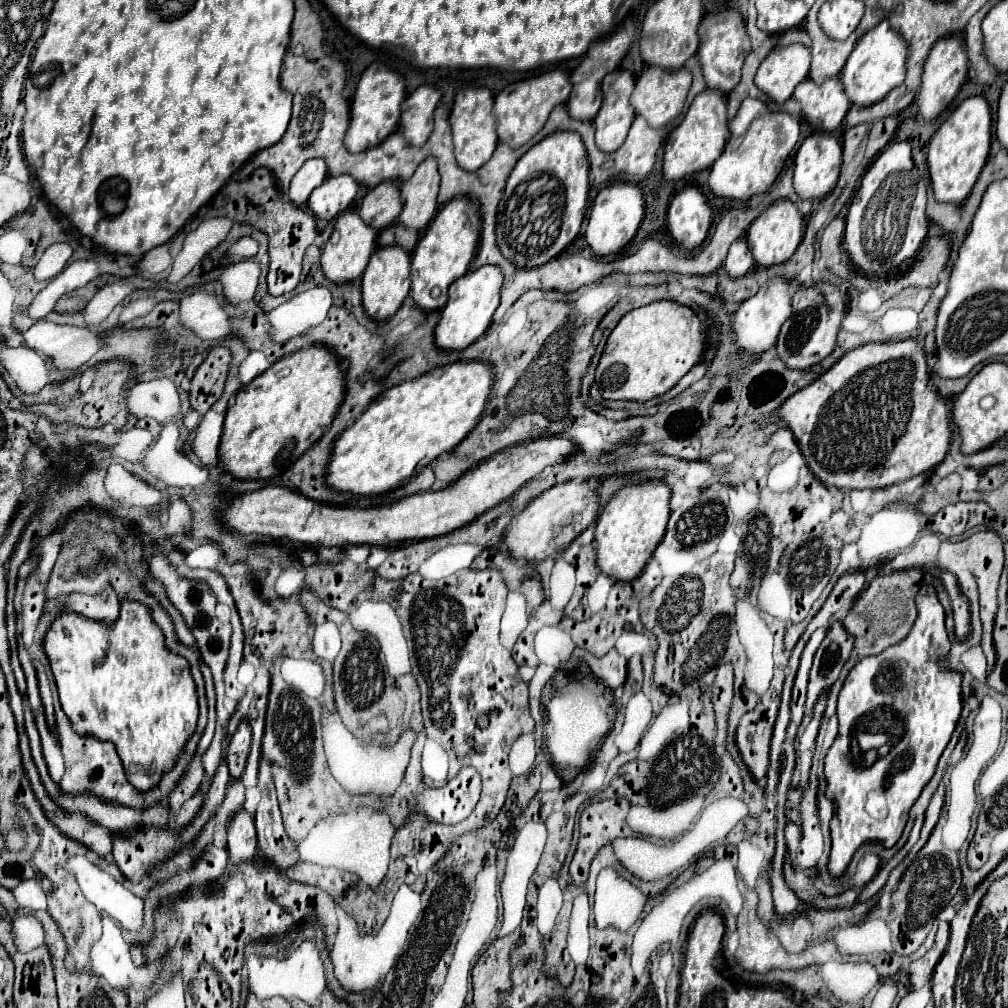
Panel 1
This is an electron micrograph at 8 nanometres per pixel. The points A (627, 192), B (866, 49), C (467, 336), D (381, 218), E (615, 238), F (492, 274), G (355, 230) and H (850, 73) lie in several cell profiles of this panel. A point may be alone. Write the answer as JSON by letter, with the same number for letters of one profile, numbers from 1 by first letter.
{"A":1,"B":2,"C":3,"D":4,"E":1,"F":3,"G":5,"H":2}

